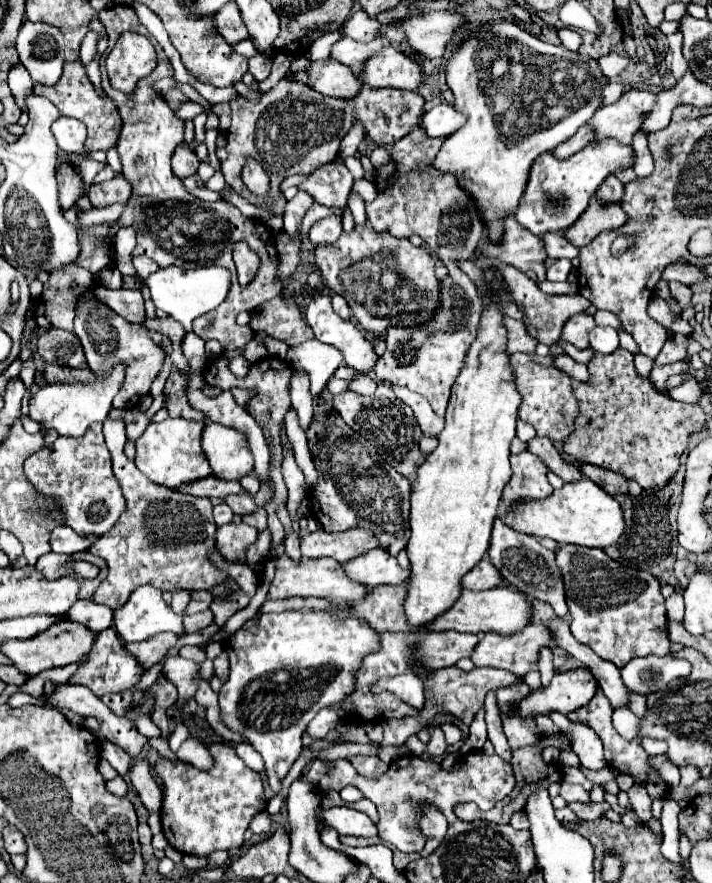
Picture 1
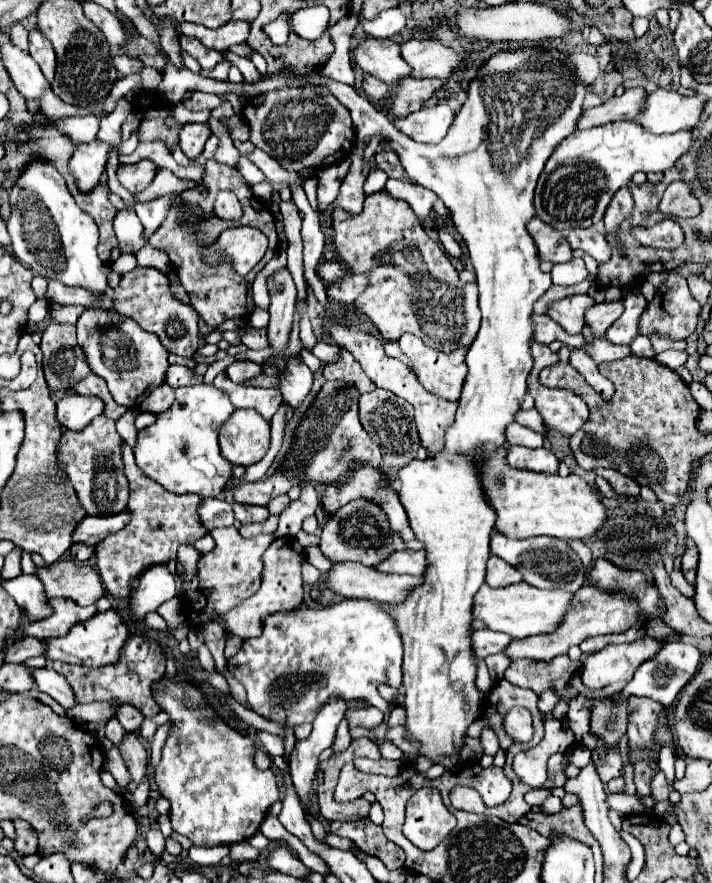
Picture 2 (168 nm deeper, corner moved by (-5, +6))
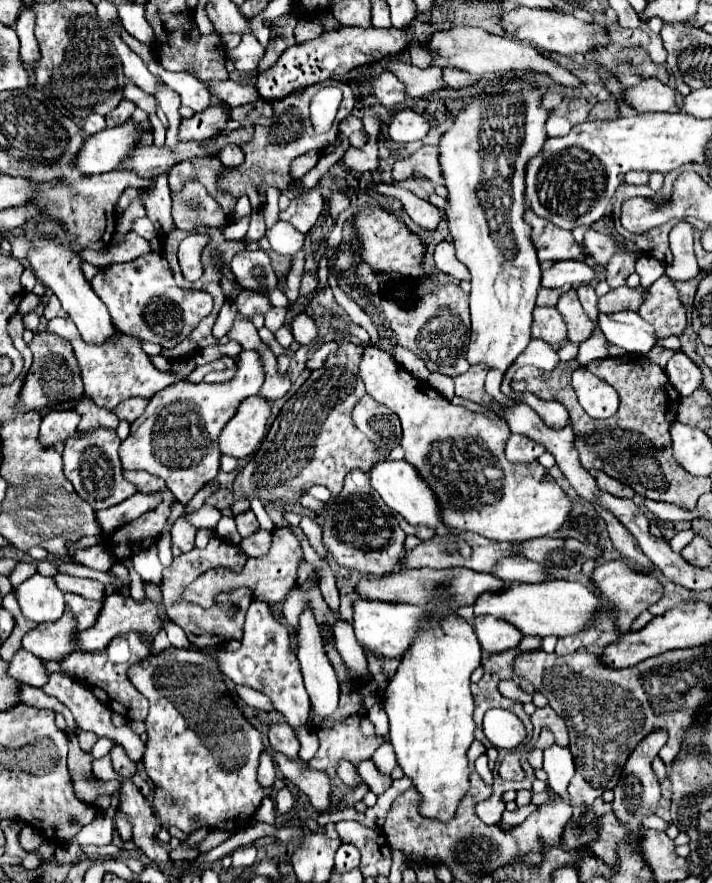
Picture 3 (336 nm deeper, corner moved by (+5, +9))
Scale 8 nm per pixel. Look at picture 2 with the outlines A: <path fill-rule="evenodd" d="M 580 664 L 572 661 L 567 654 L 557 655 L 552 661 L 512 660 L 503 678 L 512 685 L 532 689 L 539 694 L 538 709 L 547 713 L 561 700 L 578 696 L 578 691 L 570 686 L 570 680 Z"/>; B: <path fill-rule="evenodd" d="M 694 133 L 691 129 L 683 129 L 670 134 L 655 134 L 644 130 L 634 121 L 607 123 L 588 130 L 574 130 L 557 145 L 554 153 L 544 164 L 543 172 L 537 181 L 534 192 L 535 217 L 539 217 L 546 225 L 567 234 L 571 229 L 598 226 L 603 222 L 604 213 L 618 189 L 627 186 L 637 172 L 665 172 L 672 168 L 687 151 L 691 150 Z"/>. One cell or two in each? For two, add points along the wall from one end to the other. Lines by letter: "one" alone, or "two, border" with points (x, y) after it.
A: two, border (539, 694), (546, 688), (551, 688), (559, 694), (561, 699)
B: one

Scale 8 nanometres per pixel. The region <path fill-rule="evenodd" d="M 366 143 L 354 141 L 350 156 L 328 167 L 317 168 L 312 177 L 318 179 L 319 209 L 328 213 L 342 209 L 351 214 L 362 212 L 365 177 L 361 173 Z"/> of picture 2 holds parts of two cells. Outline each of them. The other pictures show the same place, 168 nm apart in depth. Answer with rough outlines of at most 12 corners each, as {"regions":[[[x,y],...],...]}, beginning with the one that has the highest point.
{"regions":[[[354,141],[348,175],[329,211],[362,212],[365,145]],[[347,157],[328,167],[317,168],[317,203],[328,213],[348,175]]]}

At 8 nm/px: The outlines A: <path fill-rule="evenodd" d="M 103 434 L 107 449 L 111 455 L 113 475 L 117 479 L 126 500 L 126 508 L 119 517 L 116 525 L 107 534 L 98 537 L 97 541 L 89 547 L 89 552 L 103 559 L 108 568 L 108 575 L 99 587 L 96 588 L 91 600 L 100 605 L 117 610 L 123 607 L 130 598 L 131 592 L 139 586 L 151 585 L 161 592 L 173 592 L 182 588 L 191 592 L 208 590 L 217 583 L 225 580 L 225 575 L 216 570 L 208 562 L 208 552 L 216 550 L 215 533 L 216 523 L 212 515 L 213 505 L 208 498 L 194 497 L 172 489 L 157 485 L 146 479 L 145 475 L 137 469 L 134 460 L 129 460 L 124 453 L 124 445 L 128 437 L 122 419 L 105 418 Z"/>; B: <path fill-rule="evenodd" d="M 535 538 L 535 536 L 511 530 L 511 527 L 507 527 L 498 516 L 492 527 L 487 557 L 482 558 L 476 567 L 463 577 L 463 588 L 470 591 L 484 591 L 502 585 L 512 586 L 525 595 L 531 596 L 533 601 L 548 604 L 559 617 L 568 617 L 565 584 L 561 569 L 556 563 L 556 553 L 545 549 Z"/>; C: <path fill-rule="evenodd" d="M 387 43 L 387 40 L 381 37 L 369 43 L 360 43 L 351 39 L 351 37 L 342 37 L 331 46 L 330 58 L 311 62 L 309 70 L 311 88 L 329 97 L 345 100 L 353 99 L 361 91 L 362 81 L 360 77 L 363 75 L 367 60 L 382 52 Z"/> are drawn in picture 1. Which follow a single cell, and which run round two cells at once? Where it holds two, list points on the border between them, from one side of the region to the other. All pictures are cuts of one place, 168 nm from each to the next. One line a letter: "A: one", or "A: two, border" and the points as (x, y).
A: one
B: two, border (487, 556), (502, 576), (505, 584)
C: two, border (330, 58), (337, 59), (348, 66), (359, 78)

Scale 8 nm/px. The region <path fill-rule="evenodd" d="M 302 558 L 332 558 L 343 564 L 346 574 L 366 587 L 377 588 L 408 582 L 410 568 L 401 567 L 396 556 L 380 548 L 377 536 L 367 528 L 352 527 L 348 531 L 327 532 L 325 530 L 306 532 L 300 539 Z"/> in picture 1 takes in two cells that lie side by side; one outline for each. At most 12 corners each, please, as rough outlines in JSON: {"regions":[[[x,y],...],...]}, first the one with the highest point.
{"regions":[[[361,527],[307,531],[302,558],[342,564],[377,548],[377,536]],[[377,548],[343,564],[366,587],[408,582],[410,568]]]}

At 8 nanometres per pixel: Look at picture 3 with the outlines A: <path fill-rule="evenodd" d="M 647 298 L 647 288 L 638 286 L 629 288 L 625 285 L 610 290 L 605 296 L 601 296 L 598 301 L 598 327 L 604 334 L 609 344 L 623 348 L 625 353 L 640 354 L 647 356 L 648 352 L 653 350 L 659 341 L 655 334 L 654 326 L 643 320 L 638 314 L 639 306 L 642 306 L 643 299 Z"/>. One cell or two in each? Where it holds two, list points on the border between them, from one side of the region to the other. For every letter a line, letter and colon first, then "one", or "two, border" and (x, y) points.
A: two, border (599, 312), (615, 312), (621, 309), (632, 309), (637, 312)

